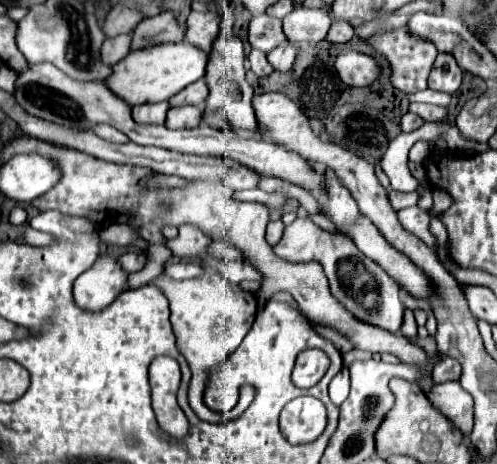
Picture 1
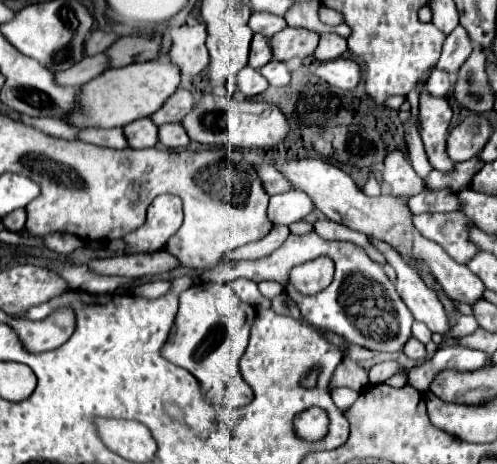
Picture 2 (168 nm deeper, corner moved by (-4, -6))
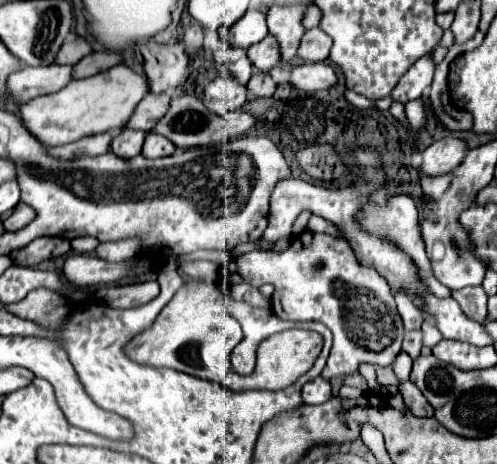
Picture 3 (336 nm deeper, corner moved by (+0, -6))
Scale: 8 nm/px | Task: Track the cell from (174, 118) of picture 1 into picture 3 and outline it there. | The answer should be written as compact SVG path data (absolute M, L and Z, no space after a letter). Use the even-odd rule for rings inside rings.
M151 132L145 136L141 156L145 156L145 158L165 158L165 156L171 156L173 152L175 152L175 146L173 146L173 142L167 142L167 138L163 138L159 134L151 134Z

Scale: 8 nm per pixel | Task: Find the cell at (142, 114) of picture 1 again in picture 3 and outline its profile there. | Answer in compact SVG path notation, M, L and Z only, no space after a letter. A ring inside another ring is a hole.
M121 130L111 142L111 152L115 152L119 158L133 158L141 152L143 140L145 132L141 130Z

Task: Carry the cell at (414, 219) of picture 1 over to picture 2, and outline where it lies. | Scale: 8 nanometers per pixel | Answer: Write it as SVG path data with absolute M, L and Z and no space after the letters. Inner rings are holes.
M461 212L447 214L419 214L413 216L413 226L439 246L459 264L467 264L477 248L467 240L469 220Z

